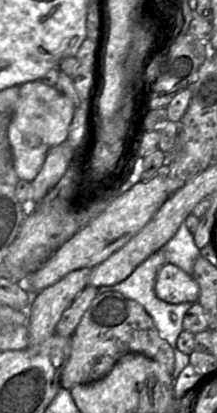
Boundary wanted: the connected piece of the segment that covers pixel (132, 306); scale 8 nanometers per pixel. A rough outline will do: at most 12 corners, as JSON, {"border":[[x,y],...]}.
{"border":[[98,293],[71,337],[60,386],[101,380],[128,353],[174,371],[145,308]]}

